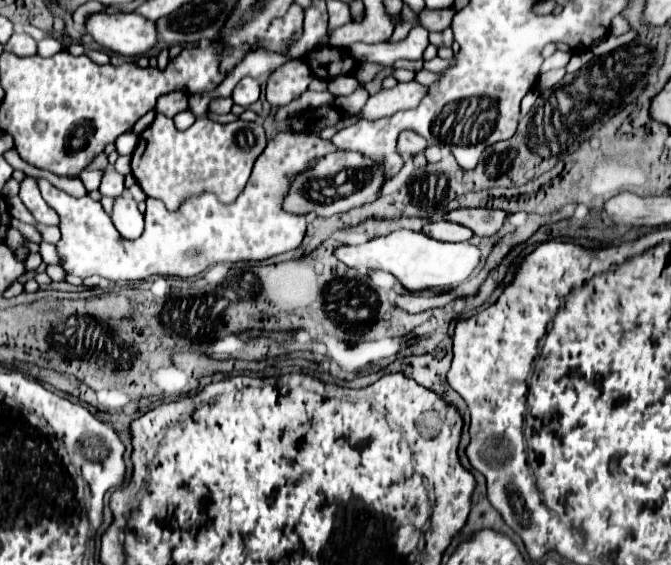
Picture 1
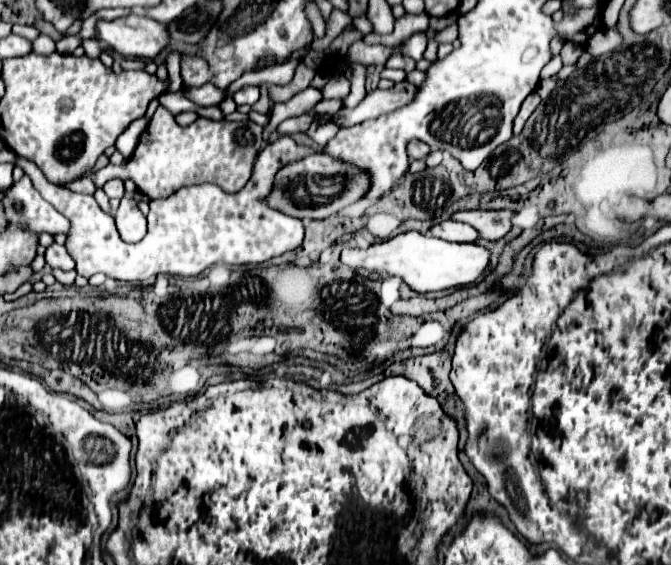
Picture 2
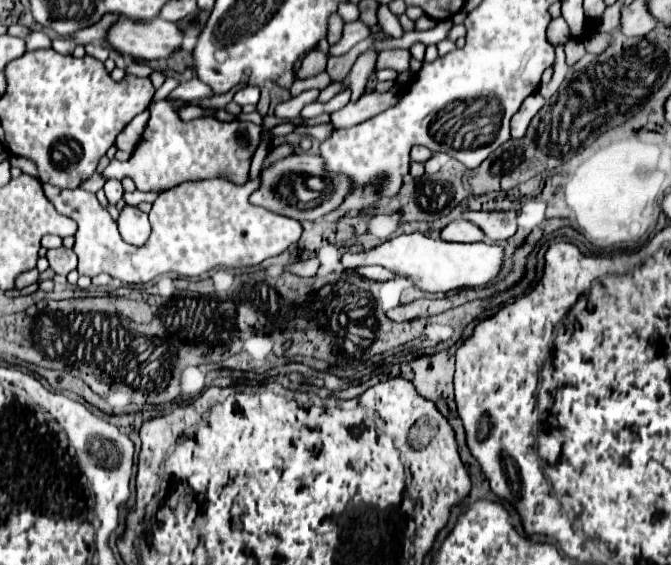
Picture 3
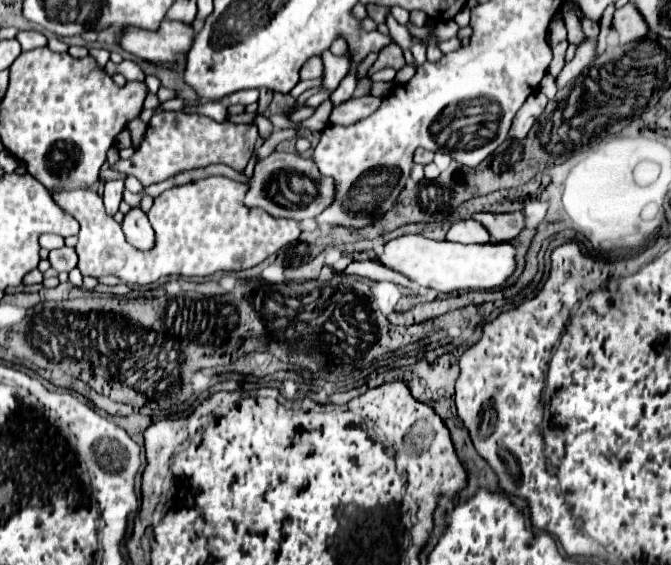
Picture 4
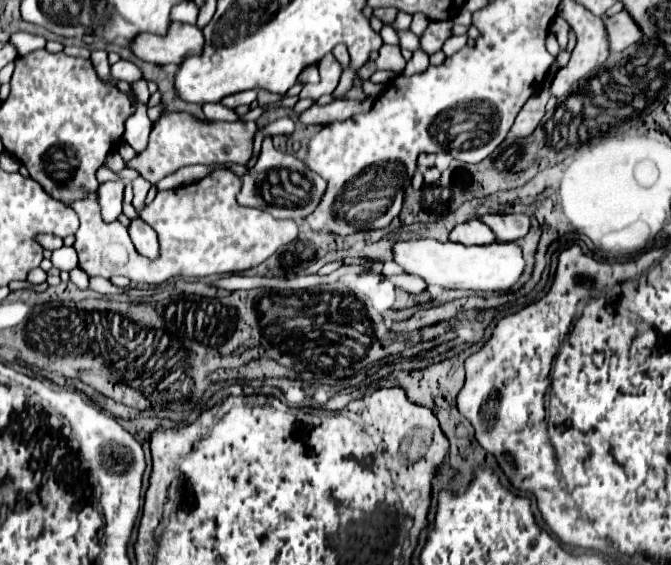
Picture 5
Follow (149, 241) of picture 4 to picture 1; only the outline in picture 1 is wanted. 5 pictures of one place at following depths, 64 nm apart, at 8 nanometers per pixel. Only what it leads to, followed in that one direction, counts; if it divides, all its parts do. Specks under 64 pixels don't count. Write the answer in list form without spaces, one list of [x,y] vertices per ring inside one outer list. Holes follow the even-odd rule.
[[[124,192],[122,196],[118,196],[114,200],[112,222],[114,222],[116,230],[128,240],[136,240],[142,234],[142,230],[144,230],[144,216],[138,210],[136,200],[128,192]]]

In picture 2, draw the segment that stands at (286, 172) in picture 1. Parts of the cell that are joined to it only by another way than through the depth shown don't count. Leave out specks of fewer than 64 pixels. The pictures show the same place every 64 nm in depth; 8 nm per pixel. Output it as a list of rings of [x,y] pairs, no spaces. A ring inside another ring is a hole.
[[[280,136],[260,152],[254,164],[252,178],[240,192],[232,196],[220,192],[220,188],[216,188],[214,184],[200,184],[192,188],[182,188],[182,192],[170,196],[168,200],[150,200],[148,232],[136,244],[129,244],[121,239],[114,218],[100,210],[94,196],[76,194],[48,182],[40,168],[24,158],[20,158],[20,166],[30,176],[34,188],[42,194],[42,198],[70,220],[66,250],[76,262],[76,274],[90,278],[92,274],[102,272],[122,282],[144,282],[154,274],[198,276],[202,270],[218,262],[260,264],[284,252],[296,250],[304,238],[302,220],[270,208],[266,204],[266,198],[274,188],[276,174],[286,164],[298,162],[310,154],[316,154],[316,150],[306,144],[296,144],[292,138]]]

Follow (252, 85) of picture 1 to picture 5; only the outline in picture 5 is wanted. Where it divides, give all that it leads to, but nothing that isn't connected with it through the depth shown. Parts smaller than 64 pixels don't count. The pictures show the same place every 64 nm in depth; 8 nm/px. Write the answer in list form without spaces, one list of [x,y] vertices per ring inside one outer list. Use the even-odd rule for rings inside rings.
[[[238,92],[238,94],[232,94],[232,96],[226,96],[222,100],[224,106],[228,108],[236,108],[240,104],[252,104],[256,100],[256,92]]]

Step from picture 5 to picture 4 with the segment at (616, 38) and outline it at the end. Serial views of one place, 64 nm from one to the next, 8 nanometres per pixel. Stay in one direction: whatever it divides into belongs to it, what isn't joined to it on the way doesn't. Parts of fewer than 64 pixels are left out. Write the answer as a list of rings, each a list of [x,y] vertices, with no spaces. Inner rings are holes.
[[[628,2],[626,6],[616,10],[616,14],[614,14],[614,28],[618,30],[620,44],[632,42],[632,40],[640,40],[650,30],[646,20],[642,18],[642,14],[638,12],[638,8],[632,2]]]

